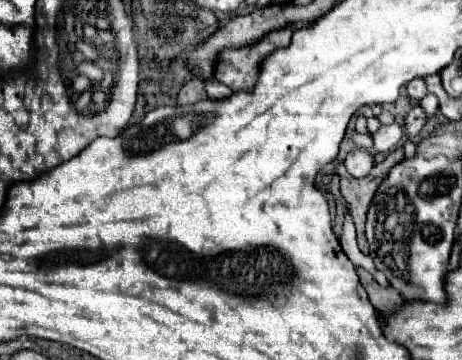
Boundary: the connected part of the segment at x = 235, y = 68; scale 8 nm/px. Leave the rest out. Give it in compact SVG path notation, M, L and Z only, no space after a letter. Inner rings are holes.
M307 21L297 23L297 25L289 25L289 27L279 29L279 31L273 31L269 35L265 35L261 41L257 41L255 45L249 45L245 49L221 51L221 57L217 57L217 65L215 65L215 77L233 91L251 89L255 85L261 61L273 49L289 45L293 29L303 27L303 25L307 25Z

